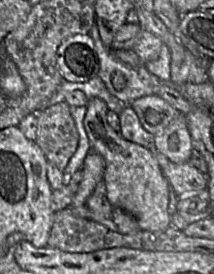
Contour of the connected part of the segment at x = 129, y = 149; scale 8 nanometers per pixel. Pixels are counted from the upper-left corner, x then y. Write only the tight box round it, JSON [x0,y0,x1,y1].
[84,98,173,232]

